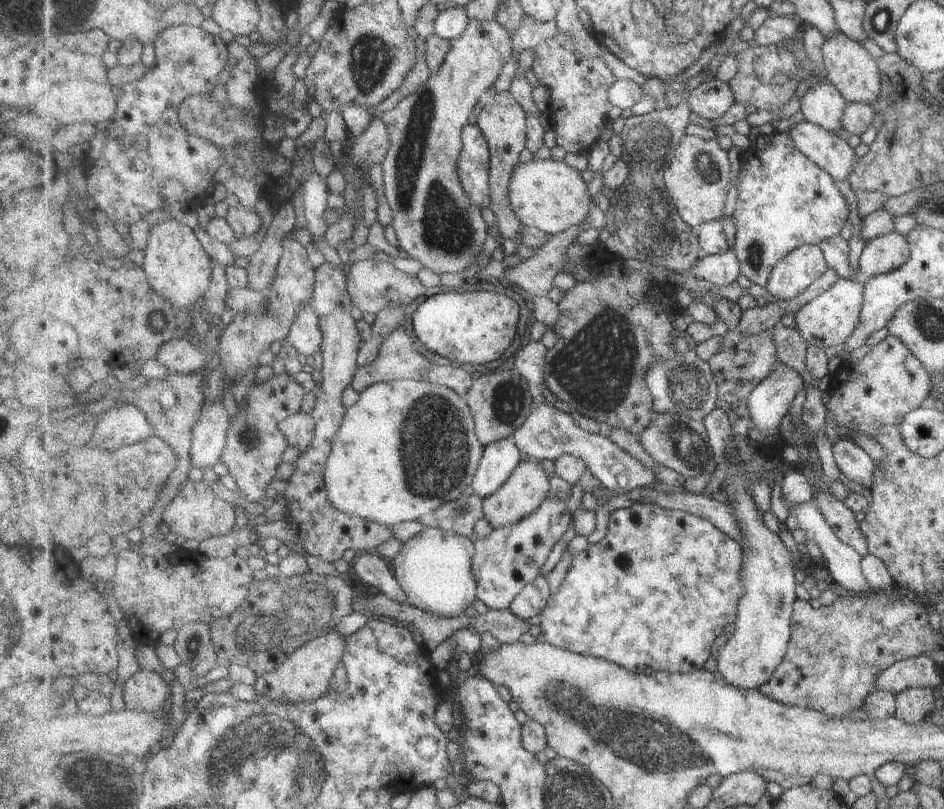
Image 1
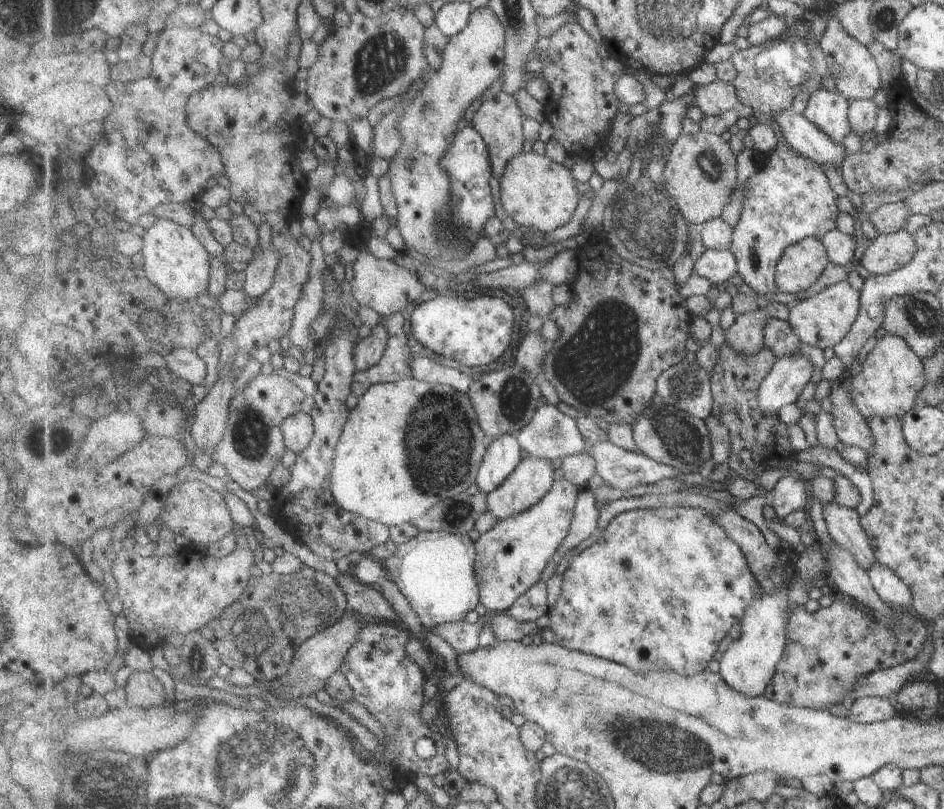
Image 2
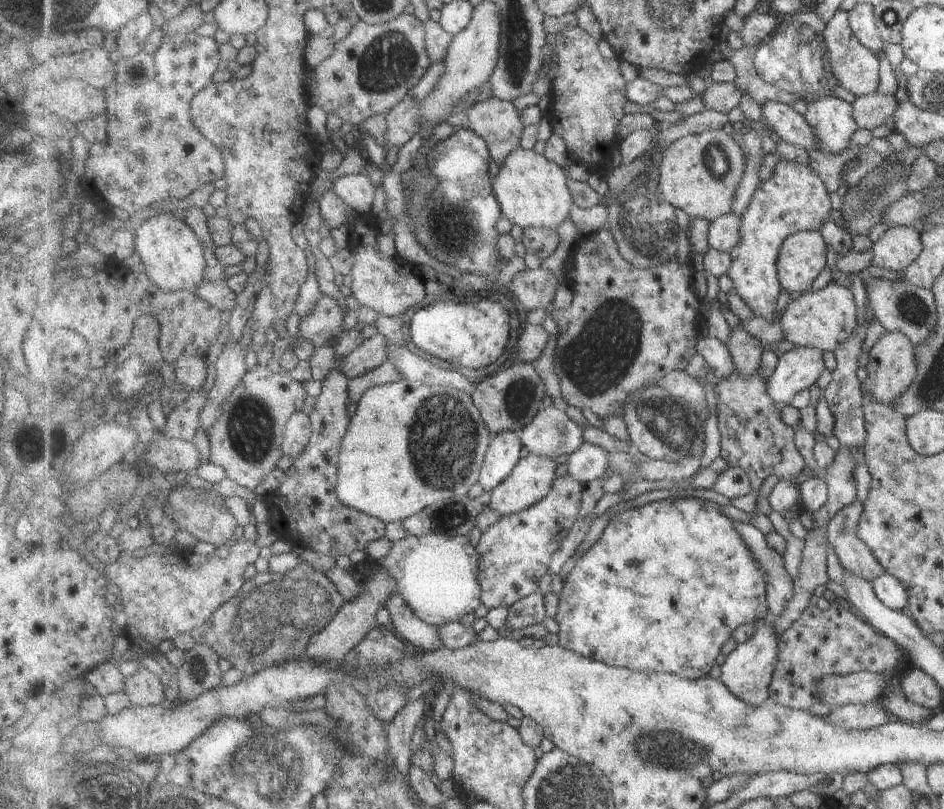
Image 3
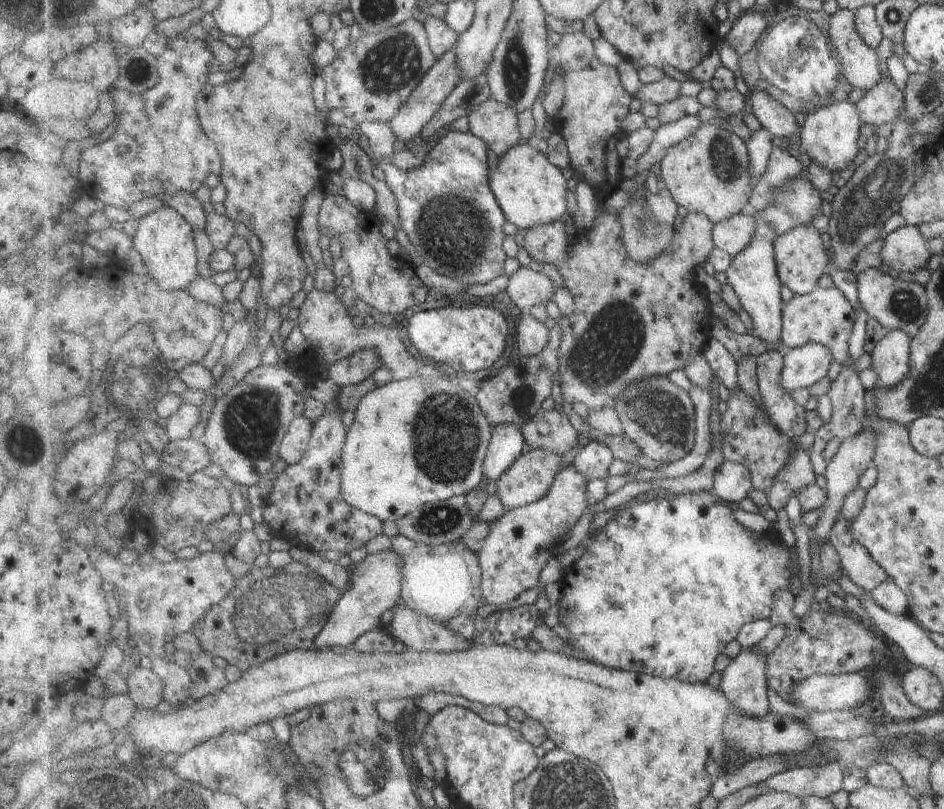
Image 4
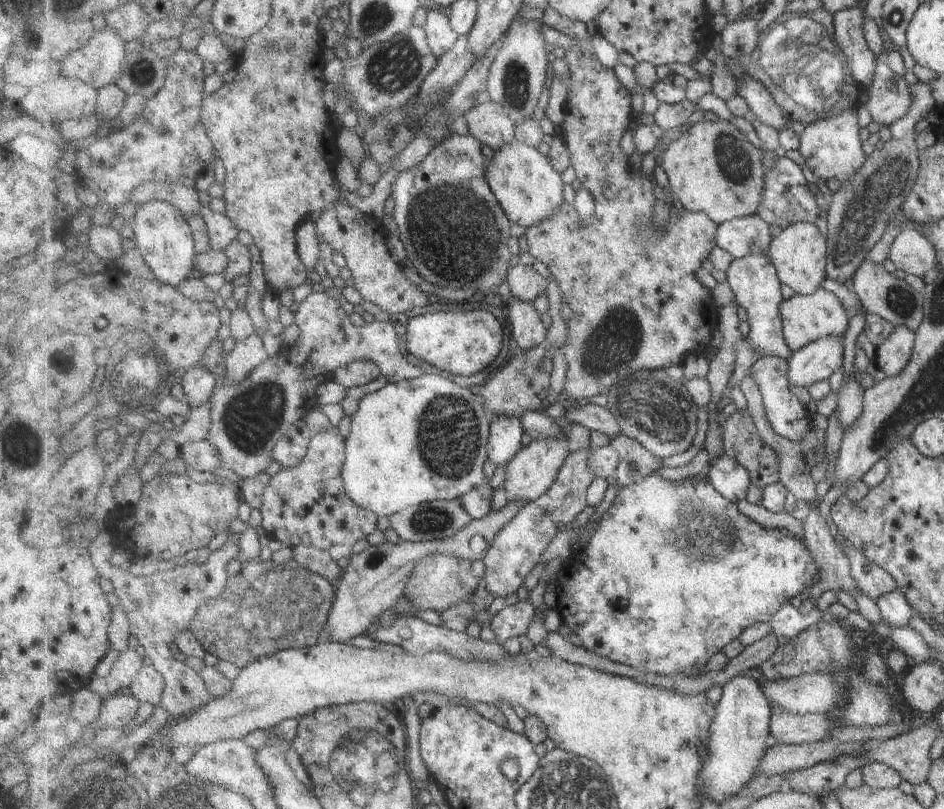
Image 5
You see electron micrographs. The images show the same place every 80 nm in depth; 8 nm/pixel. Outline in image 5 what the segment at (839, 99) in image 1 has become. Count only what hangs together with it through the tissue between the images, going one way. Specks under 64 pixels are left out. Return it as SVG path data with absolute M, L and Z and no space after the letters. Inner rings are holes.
M853 108L841 111L828 119L820 118L816 123L809 125L800 136L799 151L806 166L822 181L852 180L853 176L864 166L865 156L861 152L861 142L857 136L857 122L855 122L855 110Z

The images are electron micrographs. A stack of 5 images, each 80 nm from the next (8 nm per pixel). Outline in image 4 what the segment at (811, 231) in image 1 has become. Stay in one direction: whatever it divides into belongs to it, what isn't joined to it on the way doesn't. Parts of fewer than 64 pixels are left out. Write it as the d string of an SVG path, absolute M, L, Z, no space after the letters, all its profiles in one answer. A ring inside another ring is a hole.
M807 180L793 181L789 191L778 193L778 202L763 213L753 212L758 220L756 238L742 253L735 255L732 266L725 273L729 284L735 289L744 310L752 318L754 336L771 344L782 345L782 309L784 300L781 298L781 286L784 285L778 273L775 256L775 240L782 234L792 231L798 226L807 225L820 213L821 199L819 192Z

